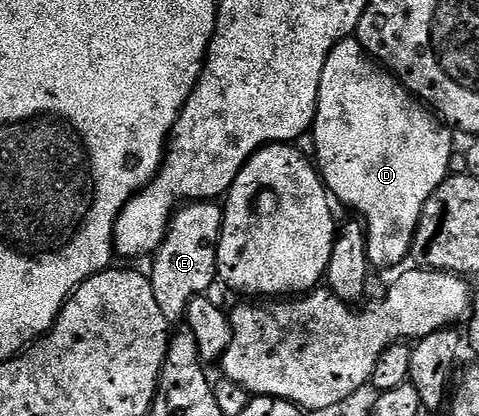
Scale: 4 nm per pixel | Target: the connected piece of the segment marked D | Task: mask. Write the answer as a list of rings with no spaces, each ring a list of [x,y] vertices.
[[[347,38],[341,40],[336,47],[328,54],[328,62],[324,62],[324,74],[320,78],[320,90],[318,91],[318,109],[314,115],[314,156],[318,174],[322,178],[326,191],[330,193],[335,201],[338,200],[346,208],[355,208],[357,215],[361,217],[366,226],[366,241],[368,242],[368,258],[375,269],[390,268],[393,264],[398,264],[402,259],[410,256],[410,247],[416,234],[416,226],[428,198],[439,186],[446,181],[447,176],[451,175],[450,159],[456,154],[454,140],[451,129],[429,107],[423,106],[415,97],[411,96],[410,91],[397,80],[387,69],[372,62],[371,57],[366,55],[362,49],[362,43],[357,38]]]

